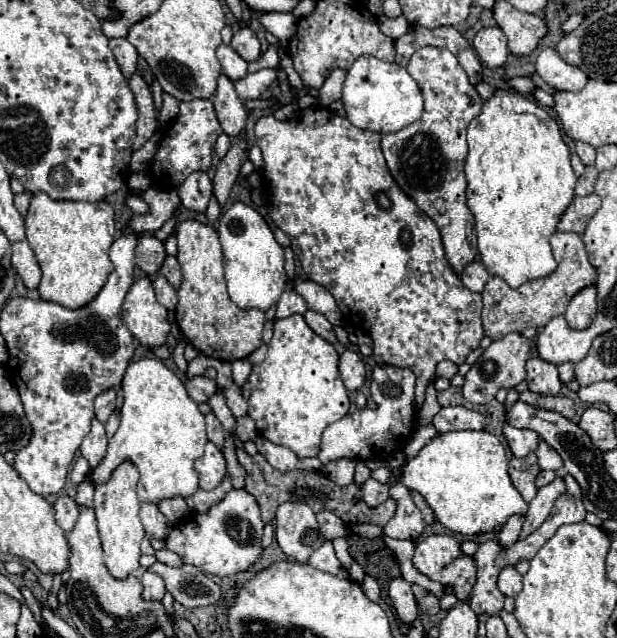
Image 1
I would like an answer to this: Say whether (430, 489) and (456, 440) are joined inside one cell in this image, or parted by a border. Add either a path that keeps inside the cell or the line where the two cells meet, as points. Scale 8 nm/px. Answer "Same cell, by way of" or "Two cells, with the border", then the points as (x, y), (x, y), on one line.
Same cell, by way of (439, 463)

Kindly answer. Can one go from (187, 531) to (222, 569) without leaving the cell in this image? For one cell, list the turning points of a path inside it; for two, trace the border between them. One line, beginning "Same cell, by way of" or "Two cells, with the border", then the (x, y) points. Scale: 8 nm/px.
Same cell, by way of (207, 547)

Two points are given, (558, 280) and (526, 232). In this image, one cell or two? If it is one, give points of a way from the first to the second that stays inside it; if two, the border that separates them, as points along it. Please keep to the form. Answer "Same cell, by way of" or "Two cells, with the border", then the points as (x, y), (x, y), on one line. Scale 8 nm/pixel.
Two cells, with the border (490, 276), (499, 276), (507, 282), (511, 289), (518, 289), (529, 281), (542, 279), (556, 271), (558, 263), (552, 252), (550, 238), (558, 230)

